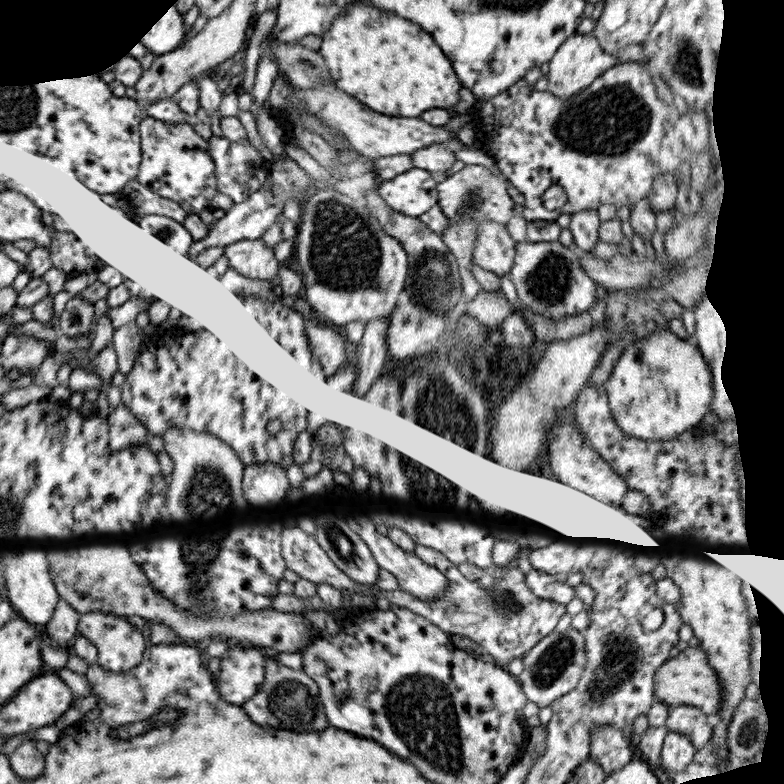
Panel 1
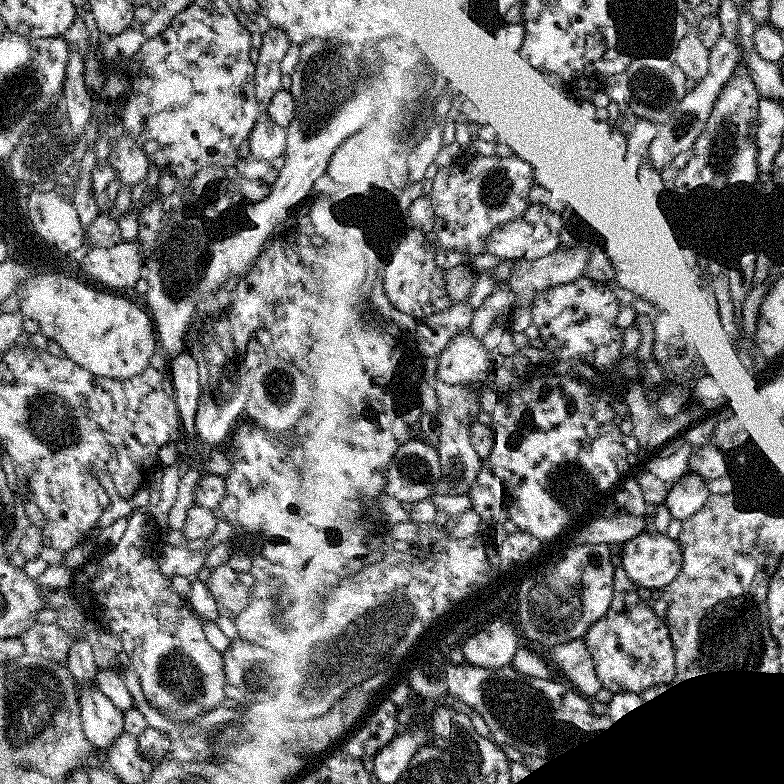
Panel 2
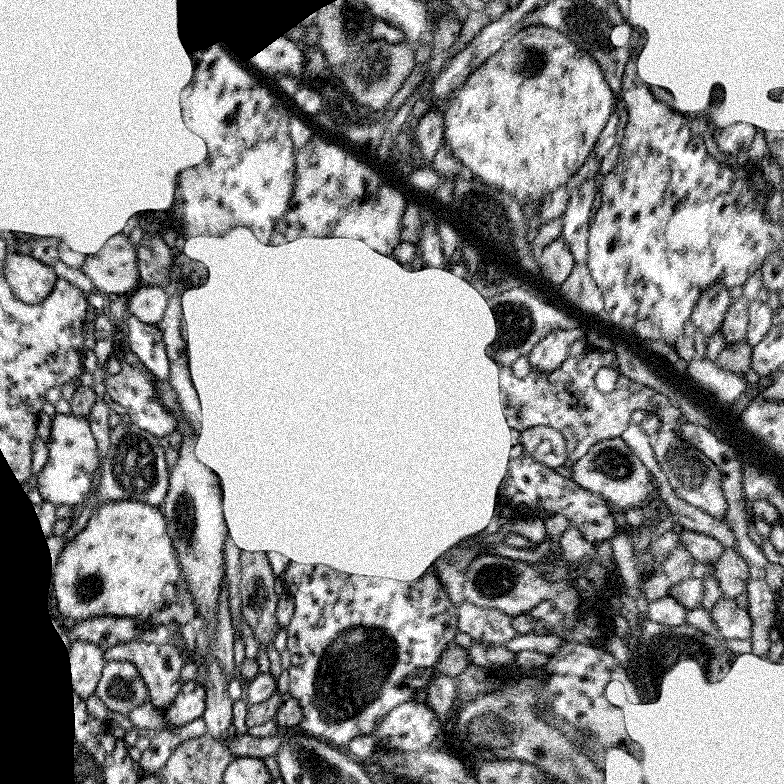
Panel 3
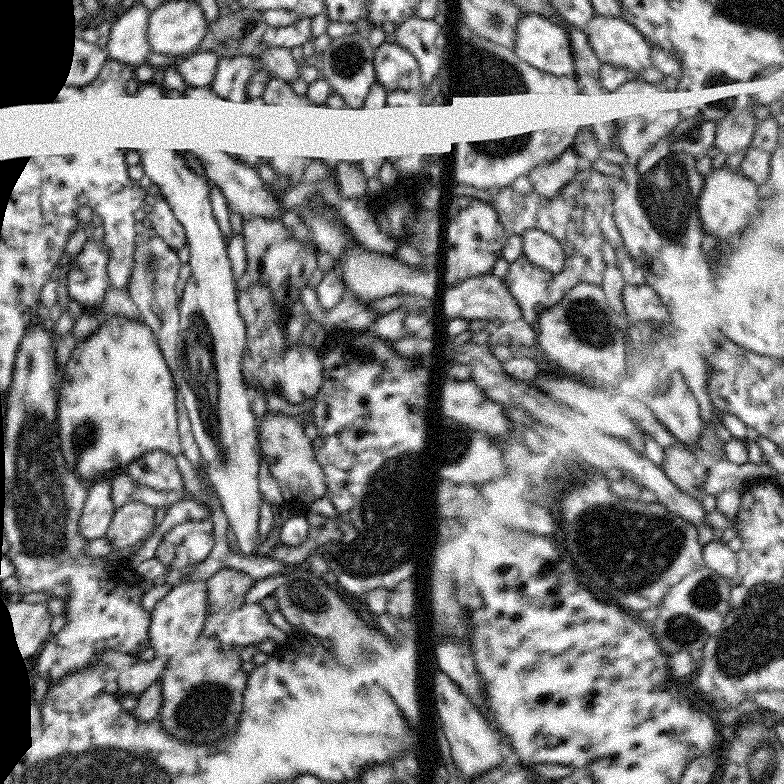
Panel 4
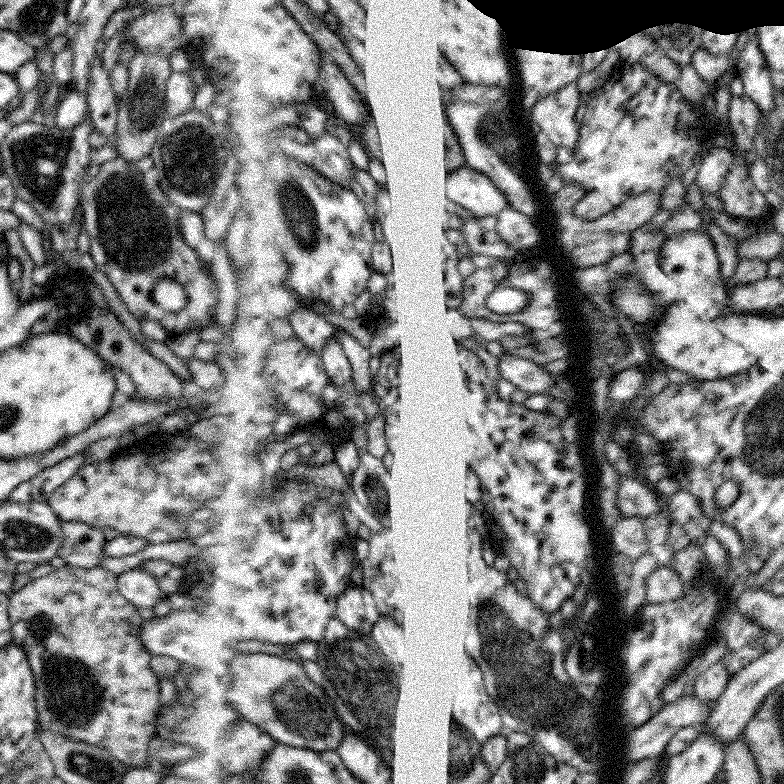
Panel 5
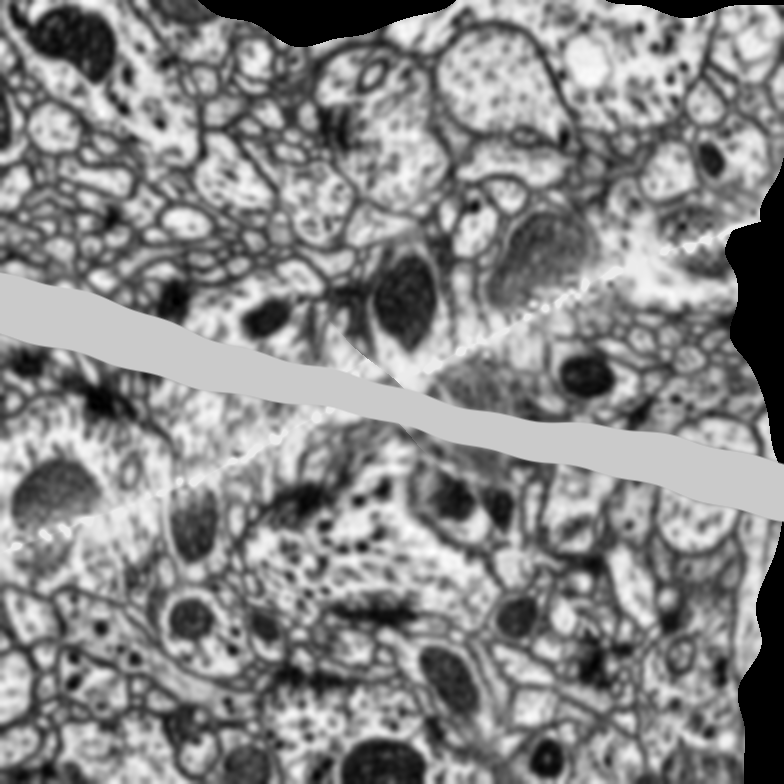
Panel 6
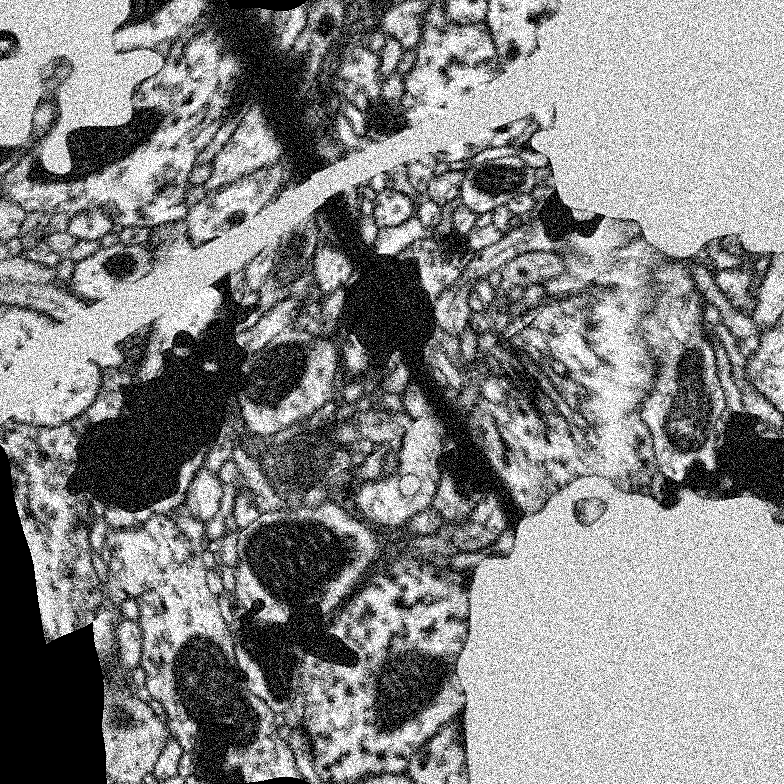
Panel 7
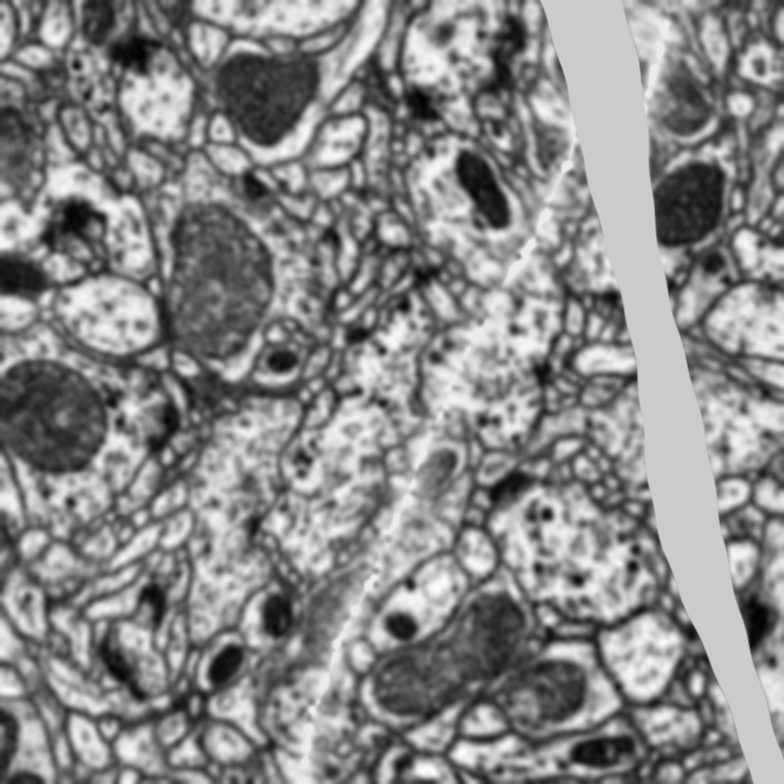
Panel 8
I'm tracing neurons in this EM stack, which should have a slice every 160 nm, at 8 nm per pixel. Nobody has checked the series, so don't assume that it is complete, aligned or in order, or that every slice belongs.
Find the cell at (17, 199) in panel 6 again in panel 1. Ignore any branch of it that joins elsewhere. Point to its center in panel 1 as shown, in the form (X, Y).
(0, 270)

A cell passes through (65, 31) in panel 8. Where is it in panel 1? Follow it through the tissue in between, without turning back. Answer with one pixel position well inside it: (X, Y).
(572, 67)

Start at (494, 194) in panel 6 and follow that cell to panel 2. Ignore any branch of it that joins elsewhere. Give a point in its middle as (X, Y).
(276, 44)

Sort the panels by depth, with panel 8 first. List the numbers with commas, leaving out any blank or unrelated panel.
8, 5, 2, 3, 4, 7, 1, 6

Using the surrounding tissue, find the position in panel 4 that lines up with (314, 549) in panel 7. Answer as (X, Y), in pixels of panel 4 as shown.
(613, 531)

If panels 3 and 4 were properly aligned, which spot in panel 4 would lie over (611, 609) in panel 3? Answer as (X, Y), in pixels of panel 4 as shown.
(553, 486)

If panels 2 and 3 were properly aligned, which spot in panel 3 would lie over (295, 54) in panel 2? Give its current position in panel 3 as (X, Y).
(562, 189)

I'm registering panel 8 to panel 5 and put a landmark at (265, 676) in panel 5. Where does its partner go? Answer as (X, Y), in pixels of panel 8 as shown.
(592, 653)

